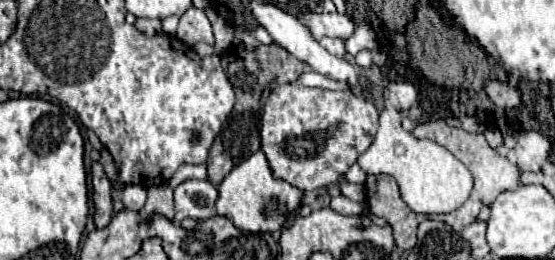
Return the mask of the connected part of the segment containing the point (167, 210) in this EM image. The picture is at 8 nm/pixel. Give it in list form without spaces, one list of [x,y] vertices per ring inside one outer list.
[[[163,184],[163,186],[153,186],[147,188],[147,202],[141,210],[143,216],[165,216],[165,218],[173,218],[173,188]]]

